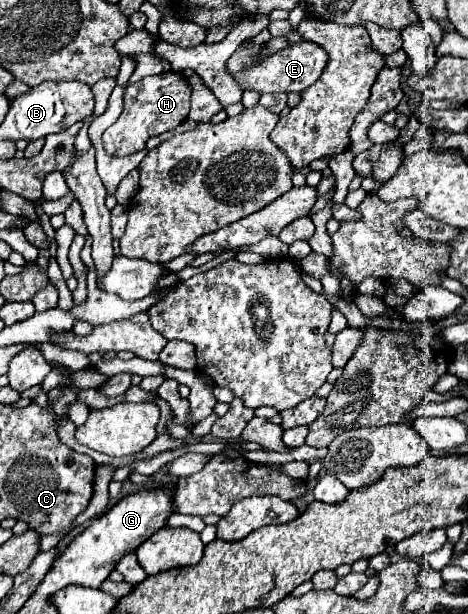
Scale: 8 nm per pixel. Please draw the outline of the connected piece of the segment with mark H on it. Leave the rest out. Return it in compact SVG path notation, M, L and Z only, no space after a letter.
M166 72L158 76L146 76L126 86L124 110L120 118L102 134L102 146L110 156L128 156L144 148L148 138L168 132L182 124L190 112L190 86L184 74Z

